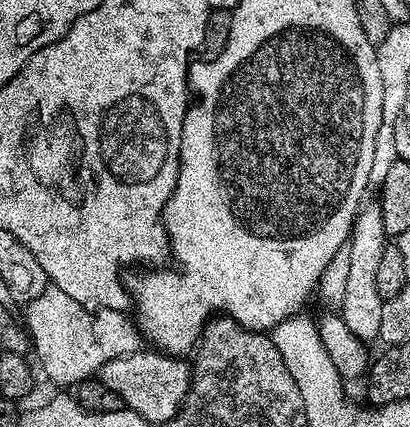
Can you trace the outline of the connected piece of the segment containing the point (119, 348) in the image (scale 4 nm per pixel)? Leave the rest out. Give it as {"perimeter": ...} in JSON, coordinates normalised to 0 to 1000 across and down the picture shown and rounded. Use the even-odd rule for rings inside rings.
{"perimeter":[[[134,672],[102,681],[102,691],[93,691],[93,700],[83,700],[68,712],[63,733],[68,733],[63,768],[76,815],[83,827],[88,817],[88,836],[98,843],[100,869],[127,892],[193,897],[217,890],[227,878],[241,876],[251,855],[268,850],[268,841],[288,841],[298,831],[334,824],[346,808],[346,782],[339,768],[315,745],[312,754],[295,726],[246,724],[227,728],[210,724],[205,717],[180,710],[180,700],[171,700],[171,691],[161,691],[161,681]]]}

